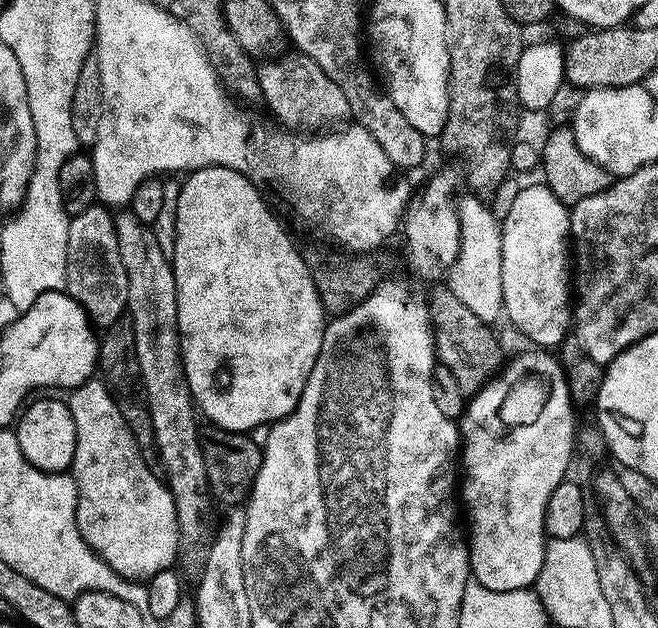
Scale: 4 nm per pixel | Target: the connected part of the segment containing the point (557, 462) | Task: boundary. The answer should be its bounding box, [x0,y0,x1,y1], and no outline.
[459,352,578,592]

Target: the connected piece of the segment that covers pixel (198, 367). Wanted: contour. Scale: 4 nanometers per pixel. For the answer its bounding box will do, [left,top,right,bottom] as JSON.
[170,166,326,434]

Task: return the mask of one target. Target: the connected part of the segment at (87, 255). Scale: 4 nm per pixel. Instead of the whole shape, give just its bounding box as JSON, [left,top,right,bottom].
[66,206,128,329]

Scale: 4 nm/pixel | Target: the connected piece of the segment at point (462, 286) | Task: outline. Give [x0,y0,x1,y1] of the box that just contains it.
[447,194,504,322]

